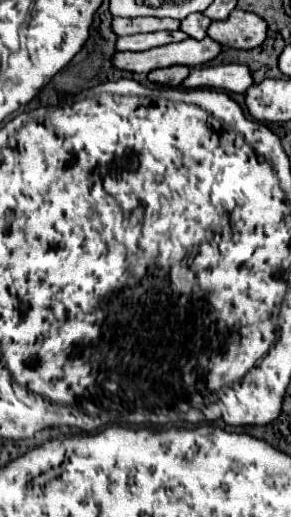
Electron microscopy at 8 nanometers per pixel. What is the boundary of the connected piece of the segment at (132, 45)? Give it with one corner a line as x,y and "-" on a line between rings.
155,31
155,33
139,33
139,35
129,35
129,37
119,37
115,43
117,51
145,51
177,41
185,41
187,35
181,31

